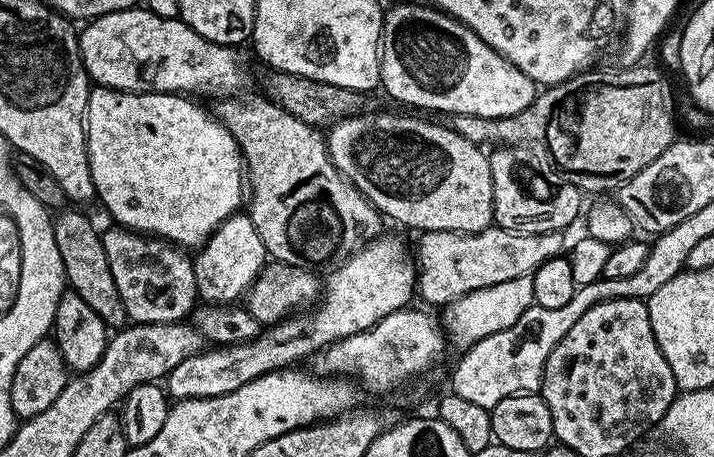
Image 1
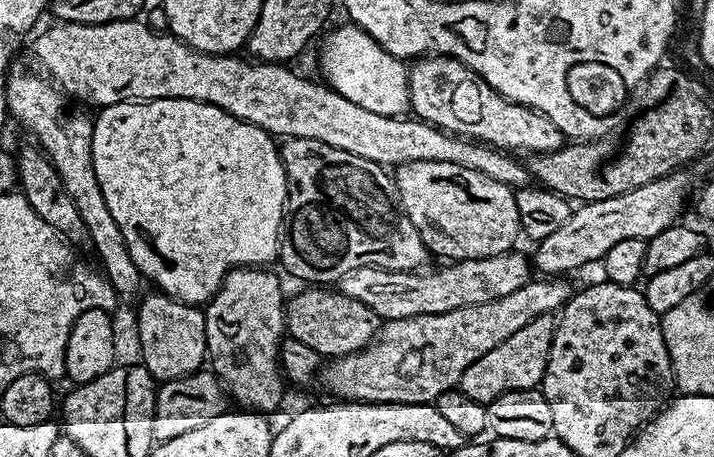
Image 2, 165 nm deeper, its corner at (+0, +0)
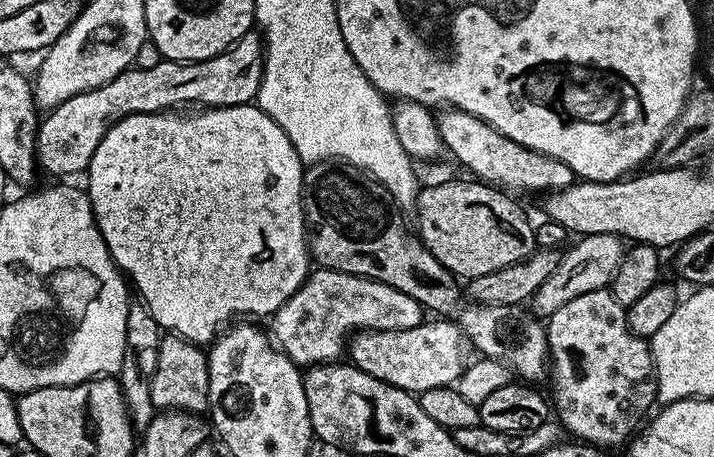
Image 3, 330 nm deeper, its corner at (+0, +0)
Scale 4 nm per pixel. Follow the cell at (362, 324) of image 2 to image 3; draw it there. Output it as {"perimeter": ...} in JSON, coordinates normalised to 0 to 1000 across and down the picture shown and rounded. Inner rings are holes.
{"perimeter":[[[599,696],[574,722],[500,726],[492,737],[485,770],[492,794],[513,818],[587,862],[609,849],[637,842],[653,803],[653,737],[640,709],[626,696]],[[493,777],[493,779],[492,779]]]}

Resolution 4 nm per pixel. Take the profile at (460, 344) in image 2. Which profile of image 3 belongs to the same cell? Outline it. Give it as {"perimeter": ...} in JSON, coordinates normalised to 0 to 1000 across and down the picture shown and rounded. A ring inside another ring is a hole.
{"perimeter":[[[854,512],[814,516],[805,530],[808,534],[796,554],[791,549],[786,558],[776,600],[770,600],[770,608],[765,608],[759,626],[754,626],[751,646],[742,659],[744,681],[758,696],[775,691],[782,678],[787,678],[787,670],[793,670],[793,661],[800,661],[815,643],[852,630],[877,549],[875,527]]]}

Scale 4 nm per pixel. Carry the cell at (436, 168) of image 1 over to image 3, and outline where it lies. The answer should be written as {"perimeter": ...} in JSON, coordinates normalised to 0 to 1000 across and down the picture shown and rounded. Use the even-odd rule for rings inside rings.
{"perimeter":[[[661,389],[654,392],[655,394],[622,394],[618,403],[602,405],[601,411],[590,409],[583,431],[580,466],[583,464],[583,490],[588,497],[588,501],[585,501],[587,521],[602,547],[602,556],[608,556],[608,565],[613,565],[613,573],[619,573],[619,582],[626,595],[632,595],[634,606],[646,608],[644,604],[650,604],[648,608],[662,613],[675,600],[688,600],[690,591],[703,591],[703,582],[720,582],[720,573],[731,573],[744,551],[752,549],[751,501],[746,484],[739,484],[738,468],[717,440],[721,435],[718,435],[710,418],[702,416],[686,403],[668,398]]]}

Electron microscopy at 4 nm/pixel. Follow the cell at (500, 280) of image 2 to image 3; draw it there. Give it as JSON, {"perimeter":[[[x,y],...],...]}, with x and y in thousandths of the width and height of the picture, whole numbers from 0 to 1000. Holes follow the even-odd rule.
{"perimeter":[[[444,584],[433,593],[424,626],[381,685],[378,735],[416,801],[436,801],[475,790],[483,777],[485,746],[500,726],[574,722],[595,698],[595,674],[563,643],[563,635],[552,635],[552,626],[520,613],[517,604]]]}

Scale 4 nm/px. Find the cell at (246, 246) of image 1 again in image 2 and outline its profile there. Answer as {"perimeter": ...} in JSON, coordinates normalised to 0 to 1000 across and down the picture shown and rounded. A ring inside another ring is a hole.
{"perimeter":[[[374,584],[328,586],[314,602],[308,632],[284,676],[289,705],[290,786],[297,788],[296,812],[317,851],[318,864],[332,875],[342,897],[357,897],[366,906],[380,906],[392,884],[399,834],[389,812],[392,748],[401,726],[401,646],[392,632],[392,613]]]}

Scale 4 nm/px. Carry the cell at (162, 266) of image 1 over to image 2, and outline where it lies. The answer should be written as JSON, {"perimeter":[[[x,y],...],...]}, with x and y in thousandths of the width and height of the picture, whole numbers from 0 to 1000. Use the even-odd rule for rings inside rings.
{"perimeter":[[[213,635],[204,648],[195,659],[196,676],[190,683],[190,735],[196,742],[195,786],[202,807],[220,836],[248,832],[268,814],[282,812],[284,796],[280,794],[287,794],[291,775],[284,681],[276,667],[242,656],[223,635]]]}

